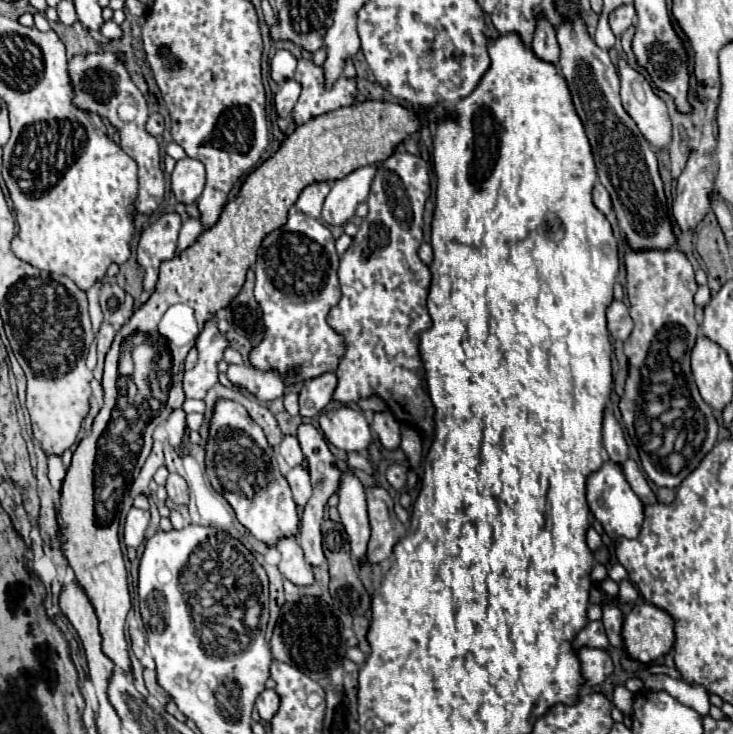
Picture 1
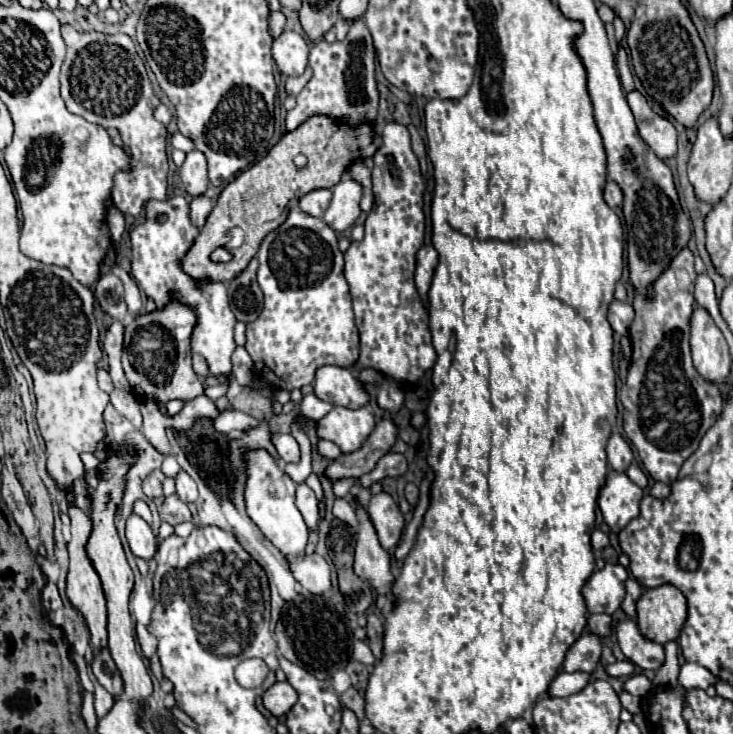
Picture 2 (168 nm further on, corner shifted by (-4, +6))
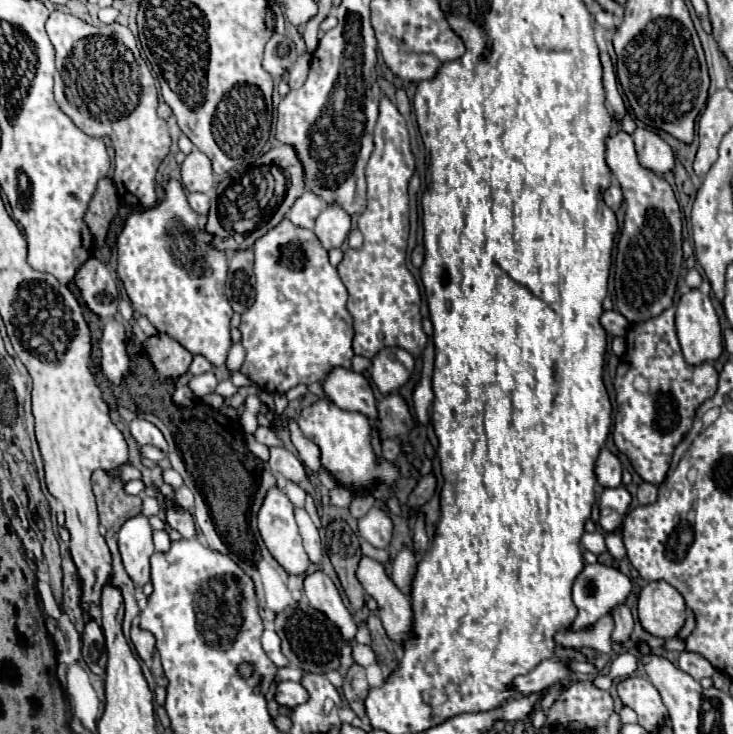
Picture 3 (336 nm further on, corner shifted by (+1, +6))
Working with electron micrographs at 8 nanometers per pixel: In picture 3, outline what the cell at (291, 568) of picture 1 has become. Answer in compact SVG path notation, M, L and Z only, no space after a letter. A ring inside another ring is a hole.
M315 571L305 577L305 597L309 599L309 605L313 605L313 609L325 613L325 617L329 617L333 625L337 625L345 641L355 643L357 623L343 605L337 587L323 571Z

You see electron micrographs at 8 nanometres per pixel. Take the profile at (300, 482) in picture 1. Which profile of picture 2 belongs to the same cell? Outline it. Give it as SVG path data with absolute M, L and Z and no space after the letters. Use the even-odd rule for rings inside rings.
M306 483L296 485L296 507L300 509L306 525L316 531L318 529L318 499Z

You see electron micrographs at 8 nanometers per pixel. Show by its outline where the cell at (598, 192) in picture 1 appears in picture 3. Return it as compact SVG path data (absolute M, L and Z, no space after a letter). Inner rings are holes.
M613 183L605 193L603 193L603 199L605 199L605 203L609 205L609 209L613 209L613 211L619 211L619 207L621 207L621 203L623 203L623 193L621 193L621 187L617 185L617 183Z

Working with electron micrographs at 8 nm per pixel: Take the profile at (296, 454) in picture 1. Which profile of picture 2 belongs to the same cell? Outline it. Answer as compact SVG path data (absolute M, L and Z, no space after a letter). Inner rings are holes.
M272 435L272 441L278 449L278 455L286 461L286 463L296 463L300 461L300 449L298 443L292 435Z

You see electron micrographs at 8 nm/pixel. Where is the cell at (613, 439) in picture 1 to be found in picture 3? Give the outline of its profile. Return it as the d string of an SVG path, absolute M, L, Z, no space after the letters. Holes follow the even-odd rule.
M601 449L599 457L595 461L595 479L597 479L597 485L601 485L603 489L607 489L607 487L613 489L613 487L621 485L621 463L607 449Z

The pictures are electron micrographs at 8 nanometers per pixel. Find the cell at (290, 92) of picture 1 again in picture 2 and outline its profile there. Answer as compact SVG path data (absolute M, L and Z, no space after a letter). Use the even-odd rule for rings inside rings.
M306 67L306 71L300 77L288 77L286 79L286 93L296 97L304 89L304 85L310 81L310 77L312 77L312 69L310 67Z

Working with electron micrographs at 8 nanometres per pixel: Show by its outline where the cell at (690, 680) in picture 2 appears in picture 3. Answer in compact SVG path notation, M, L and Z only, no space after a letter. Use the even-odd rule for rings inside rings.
M683 651L679 657L679 669L689 673L693 679L703 679L703 677L711 677L715 673L715 667L705 661L705 657L701 657L699 653L693 651Z

